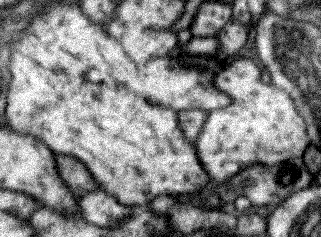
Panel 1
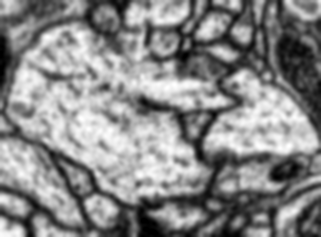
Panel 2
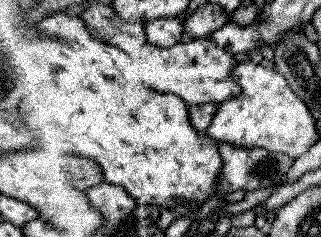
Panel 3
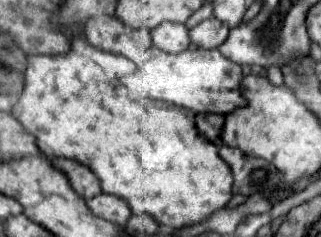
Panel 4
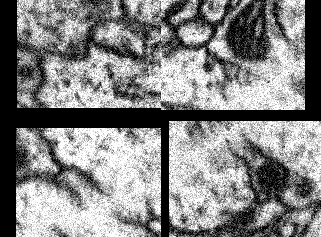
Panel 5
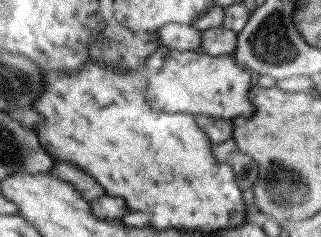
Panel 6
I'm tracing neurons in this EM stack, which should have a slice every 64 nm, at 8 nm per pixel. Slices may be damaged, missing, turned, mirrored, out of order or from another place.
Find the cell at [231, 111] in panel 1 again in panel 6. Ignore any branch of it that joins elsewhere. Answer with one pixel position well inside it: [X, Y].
[299, 142]

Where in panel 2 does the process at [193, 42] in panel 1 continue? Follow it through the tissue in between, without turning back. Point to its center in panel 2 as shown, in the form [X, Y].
[222, 50]

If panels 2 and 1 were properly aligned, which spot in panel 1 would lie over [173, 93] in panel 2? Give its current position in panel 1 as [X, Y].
[176, 89]

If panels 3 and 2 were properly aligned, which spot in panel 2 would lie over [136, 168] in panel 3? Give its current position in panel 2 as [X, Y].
[129, 179]

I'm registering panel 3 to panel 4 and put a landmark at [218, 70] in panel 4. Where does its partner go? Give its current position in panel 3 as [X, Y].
[217, 61]

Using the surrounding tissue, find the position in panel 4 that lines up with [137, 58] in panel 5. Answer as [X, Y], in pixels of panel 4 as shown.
[131, 64]

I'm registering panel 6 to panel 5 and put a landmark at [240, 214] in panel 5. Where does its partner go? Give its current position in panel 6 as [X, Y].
[224, 213]

